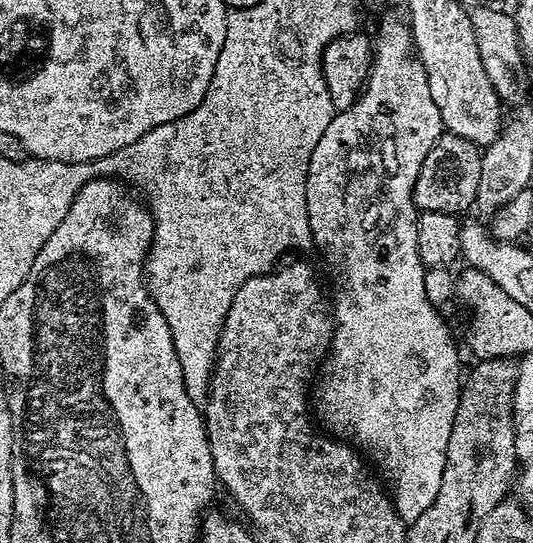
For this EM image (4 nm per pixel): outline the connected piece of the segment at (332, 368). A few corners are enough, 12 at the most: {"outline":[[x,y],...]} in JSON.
{"outline":[[409,27],[310,156],[332,277],[311,413],[411,524],[462,370],[417,261],[440,138]]}

